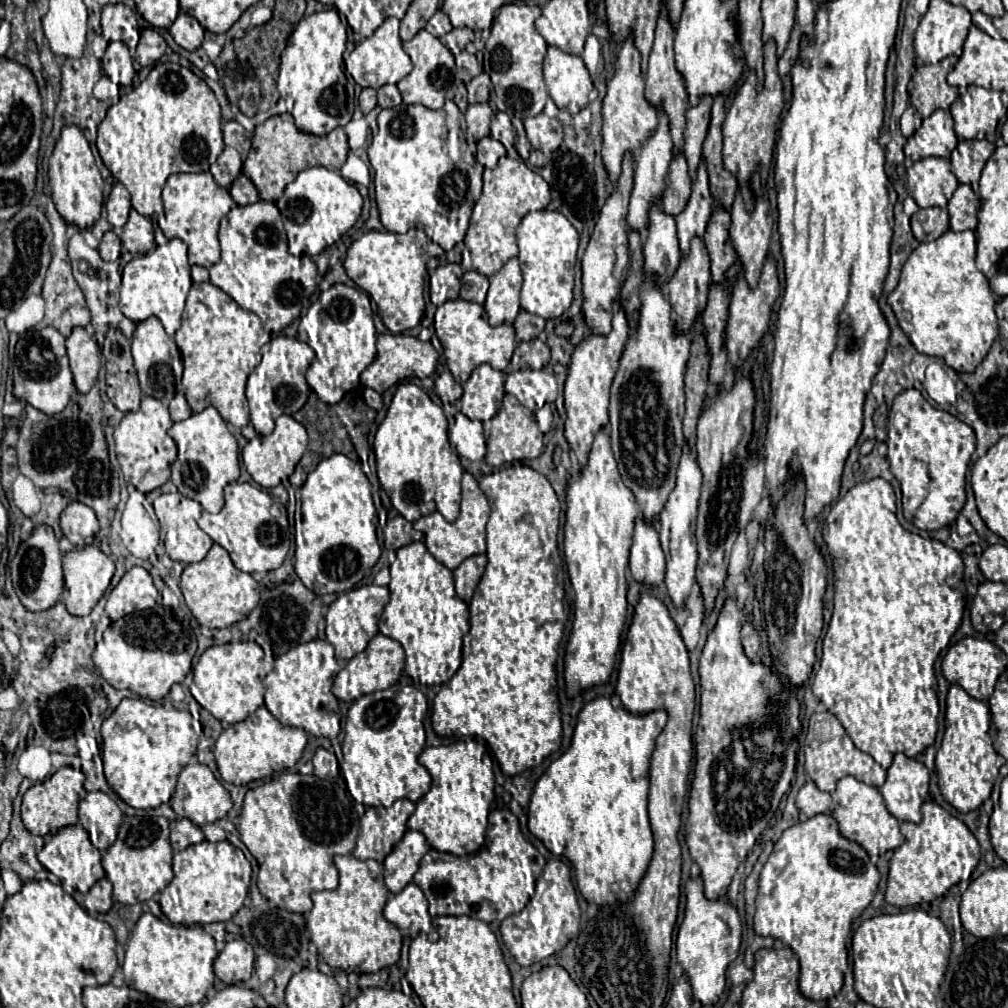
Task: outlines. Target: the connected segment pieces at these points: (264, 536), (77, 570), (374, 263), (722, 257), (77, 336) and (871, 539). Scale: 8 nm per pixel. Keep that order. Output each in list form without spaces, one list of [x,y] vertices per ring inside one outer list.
[[[232,482],[226,486],[226,506],[218,514],[202,512],[198,526],[216,542],[220,544],[232,558],[234,566],[242,572],[260,572],[266,574],[270,570],[276,570],[290,548],[290,532],[288,532],[288,516],[286,508],[278,506],[272,496],[254,486],[254,484],[240,484]]]
[[[84,546],[84,548],[72,548],[62,558],[64,564],[64,604],[70,614],[86,616],[96,606],[96,602],[102,598],[106,588],[110,586],[110,580],[114,576],[114,562],[98,548],[98,546]]]
[[[370,230],[350,244],[344,268],[348,276],[378,304],[380,318],[394,334],[406,332],[420,324],[424,316],[424,278],[428,262],[428,238],[424,230],[408,230],[406,234]]]
[[[714,202],[712,218],[704,232],[704,242],[710,252],[710,260],[712,260],[712,280],[714,282],[722,282],[724,272],[736,260],[736,252],[732,248],[728,228],[730,228],[730,212],[720,208],[720,204]]]
[[[72,328],[72,334],[66,338],[66,350],[76,388],[80,392],[88,392],[94,386],[100,370],[98,342],[88,336],[86,328]]]
[[[872,478],[868,482],[860,482],[860,484],[852,486],[846,492],[846,496],[840,498],[832,506],[828,518],[824,520],[822,536],[824,536],[824,542],[828,544],[828,550],[834,556],[834,610],[832,610],[832,620],[828,624],[828,632],[824,636],[824,642],[822,642],[820,668],[818,668],[814,684],[812,684],[812,694],[828,708],[828,712],[832,712],[842,722],[842,726],[850,734],[856,748],[870,754],[882,768],[888,768],[892,764],[892,756],[896,752],[904,752],[906,756],[914,758],[916,754],[924,752],[928,746],[934,744],[938,730],[938,684],[934,672],[934,663],[938,654],[948,646],[952,634],[958,630],[966,605],[962,576],[964,575],[964,565],[962,558],[958,556],[958,552],[948,548],[940,540],[932,540],[932,538],[926,540],[918,534],[904,530],[900,526],[900,522],[896,520],[894,512],[896,512],[896,496],[894,496],[890,482],[886,482],[884,478]]]

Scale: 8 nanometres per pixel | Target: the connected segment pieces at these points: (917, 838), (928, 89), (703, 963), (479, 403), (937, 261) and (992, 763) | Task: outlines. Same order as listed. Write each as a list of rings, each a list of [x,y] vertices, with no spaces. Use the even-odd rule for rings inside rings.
[[[936,802],[922,804],[922,822],[902,822],[900,832],[904,834],[904,844],[894,850],[890,860],[886,902],[898,908],[916,906],[920,902],[932,902],[944,896],[952,886],[968,881],[980,860],[980,846],[966,824],[954,818]]]
[[[944,59],[938,64],[922,64],[916,68],[916,74],[910,82],[910,102],[928,118],[934,110],[948,110],[952,102],[958,98],[958,90],[946,82],[946,76],[951,66],[951,60]],[[947,61],[947,62],[942,62]]]
[[[690,878],[686,882],[686,916],[676,938],[676,956],[684,972],[690,976],[692,994],[696,1000],[716,1004],[726,986],[726,968],[738,956],[742,938],[742,922],[738,908],[728,902],[726,896],[710,900],[704,896],[702,878]]]
[[[490,364],[478,366],[464,384],[460,412],[470,420],[490,420],[500,410],[504,398],[504,376]]]
[[[948,230],[932,242],[920,244],[902,268],[896,290],[888,296],[888,302],[898,318],[900,328],[908,334],[914,348],[926,356],[942,358],[956,372],[974,372],[976,366],[986,358],[998,336],[998,318],[994,312],[996,300],[988,286],[986,276],[974,266],[976,258],[976,234],[972,230],[952,232]]]
[[[954,684],[946,698],[946,732],[935,758],[938,786],[946,802],[960,812],[970,812],[990,798],[998,776],[998,754],[989,734],[992,726],[990,704],[972,698],[964,688]]]

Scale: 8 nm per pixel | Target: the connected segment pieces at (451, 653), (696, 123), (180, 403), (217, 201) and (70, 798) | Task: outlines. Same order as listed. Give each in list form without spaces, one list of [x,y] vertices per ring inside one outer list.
[[[412,542],[408,546],[402,546],[396,552],[396,560],[390,564],[392,580],[388,584],[390,588],[390,602],[384,608],[384,614],[378,622],[378,628],[382,634],[398,640],[406,652],[406,672],[410,676],[418,676],[420,684],[434,686],[434,684],[446,684],[462,662],[462,636],[468,632],[468,604],[460,600],[454,592],[454,576],[452,572],[440,564],[426,548],[424,542]]]
[[[700,96],[700,102],[696,106],[690,106],[686,110],[686,130],[684,130],[684,156],[688,160],[690,176],[696,180],[696,168],[702,158],[702,142],[708,134],[710,124],[710,108],[712,108],[712,96]]]
[[[178,392],[178,394],[170,400],[169,413],[170,418],[172,418],[174,422],[186,420],[186,418],[192,414],[192,410],[190,410],[190,406],[188,406],[188,402],[186,402],[186,398],[184,398],[182,392]]]
[[[210,172],[172,174],[162,189],[163,211],[157,216],[159,228],[166,238],[180,238],[188,246],[188,262],[210,268],[220,260],[218,226],[232,210],[234,200],[226,188],[218,186]]]
[[[70,766],[60,768],[54,772],[48,780],[38,782],[28,788],[28,792],[22,798],[22,822],[24,826],[38,836],[46,834],[56,834],[64,826],[72,826],[78,822],[78,800],[84,784],[84,774],[80,769]]]

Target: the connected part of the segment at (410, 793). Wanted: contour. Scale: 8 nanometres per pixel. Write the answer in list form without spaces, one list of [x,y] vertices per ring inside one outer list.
[[[394,684],[386,690],[360,696],[348,710],[344,740],[342,742],[343,762],[340,765],[348,792],[356,803],[366,807],[390,807],[400,798],[418,802],[430,788],[432,778],[428,770],[418,762],[418,754],[424,750],[424,719],[428,715],[429,704],[426,696],[414,686]]]

